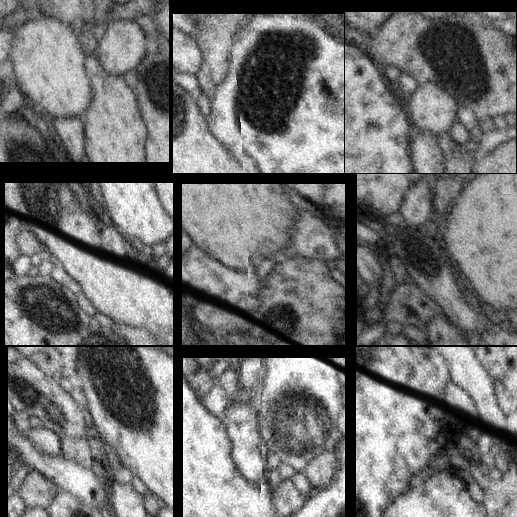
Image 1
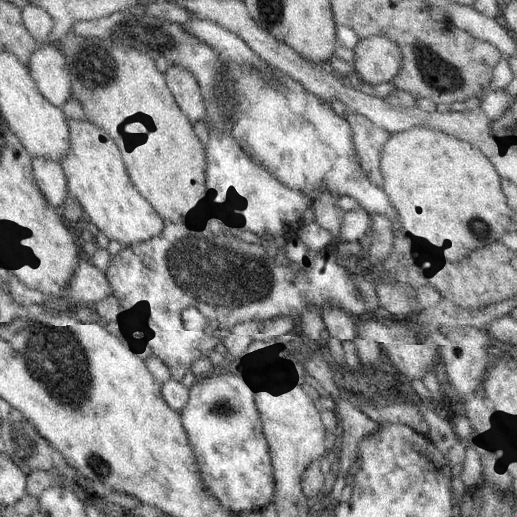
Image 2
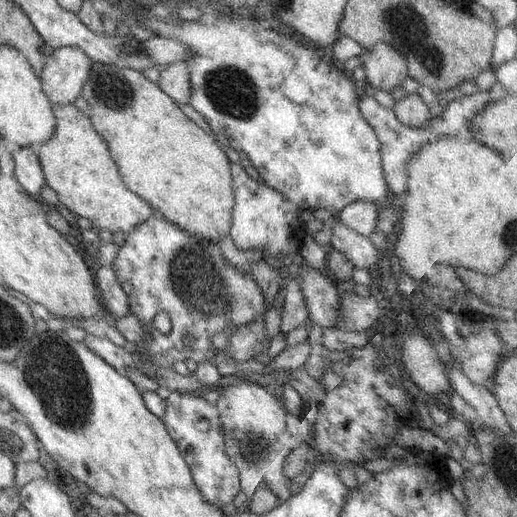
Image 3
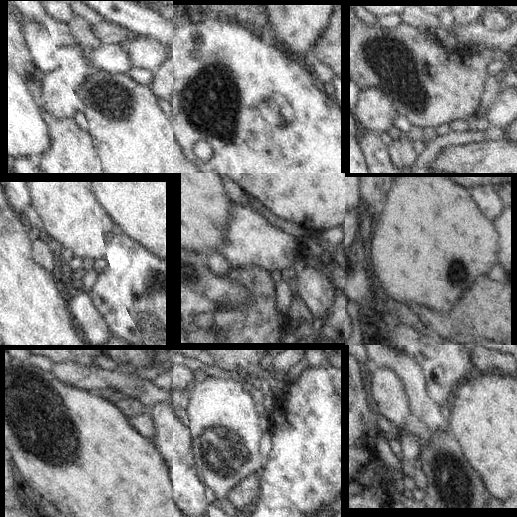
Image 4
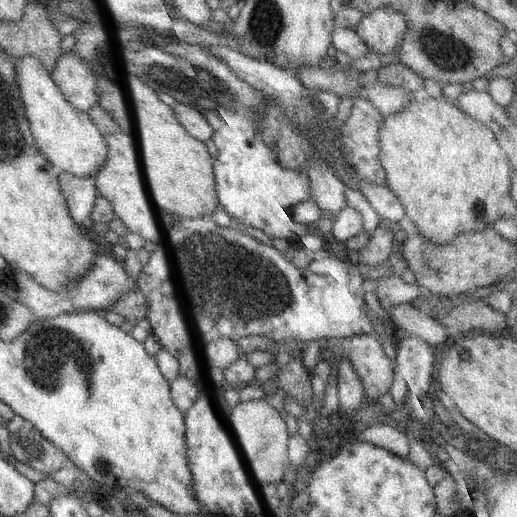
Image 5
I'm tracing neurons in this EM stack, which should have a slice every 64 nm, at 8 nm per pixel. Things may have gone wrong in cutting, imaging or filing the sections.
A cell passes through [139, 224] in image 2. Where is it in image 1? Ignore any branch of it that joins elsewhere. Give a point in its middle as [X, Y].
[114, 138]

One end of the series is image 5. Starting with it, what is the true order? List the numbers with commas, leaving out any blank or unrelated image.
5, 2, 3, 4, 1

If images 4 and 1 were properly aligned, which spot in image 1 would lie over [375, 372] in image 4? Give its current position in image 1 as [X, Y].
[443, 379]

